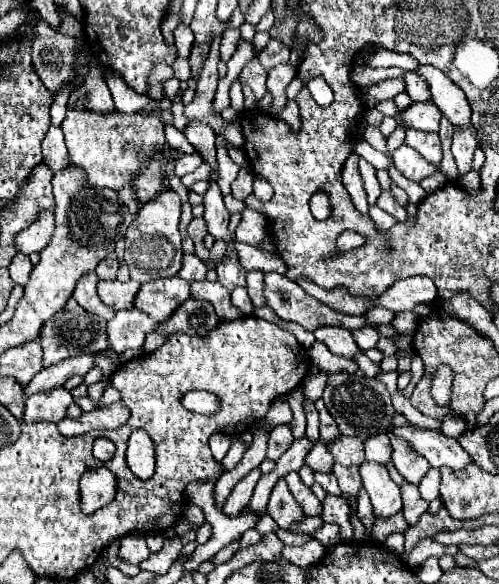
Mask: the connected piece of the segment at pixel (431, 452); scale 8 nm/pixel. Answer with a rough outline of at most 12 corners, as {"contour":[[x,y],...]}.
{"contour":[[418,426],[390,428],[432,468],[472,464],[456,438]]}

